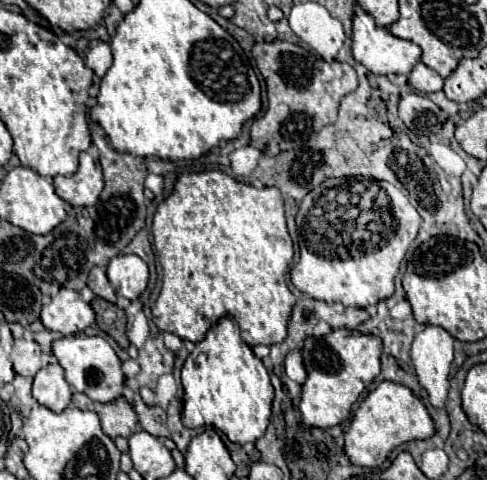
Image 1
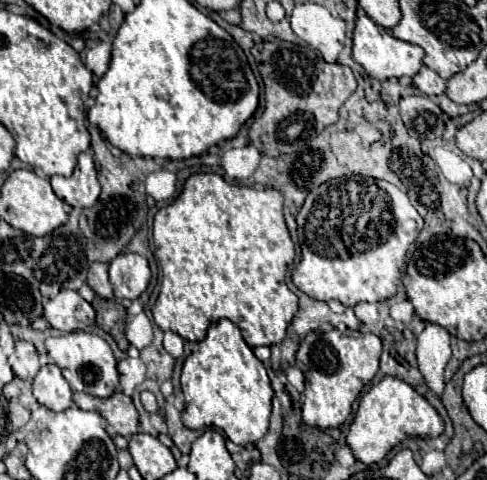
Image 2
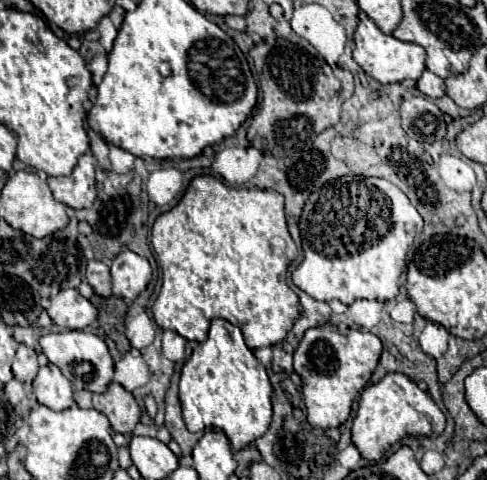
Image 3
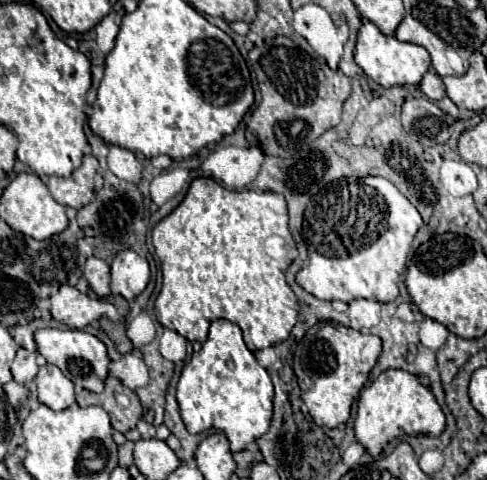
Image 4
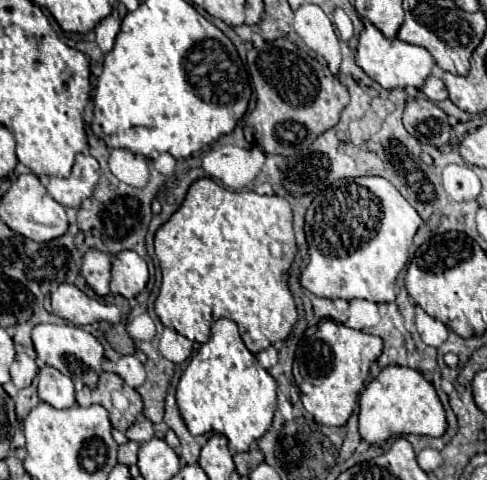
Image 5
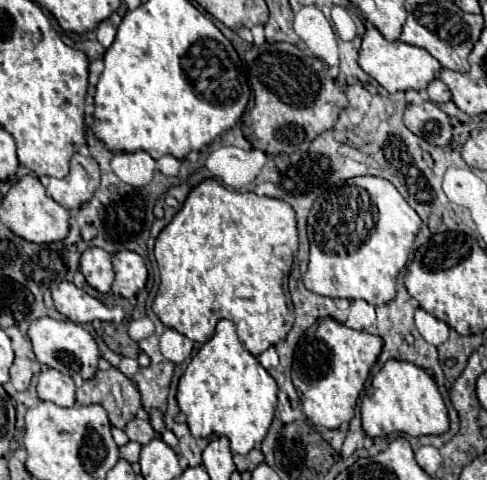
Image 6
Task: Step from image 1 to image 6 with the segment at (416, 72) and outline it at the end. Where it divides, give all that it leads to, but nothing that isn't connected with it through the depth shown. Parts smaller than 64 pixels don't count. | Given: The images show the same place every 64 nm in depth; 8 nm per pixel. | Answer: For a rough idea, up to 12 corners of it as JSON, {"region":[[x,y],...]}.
{"region":[[442,80],[428,86],[428,98],[436,104],[450,102],[452,92]]}

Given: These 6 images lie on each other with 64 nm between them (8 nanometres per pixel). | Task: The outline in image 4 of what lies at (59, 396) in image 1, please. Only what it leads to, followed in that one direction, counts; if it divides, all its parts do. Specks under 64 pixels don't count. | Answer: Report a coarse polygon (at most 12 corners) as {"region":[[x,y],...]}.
{"region":[[52,364],[36,376],[38,400],[52,410],[76,404],[74,384]]}

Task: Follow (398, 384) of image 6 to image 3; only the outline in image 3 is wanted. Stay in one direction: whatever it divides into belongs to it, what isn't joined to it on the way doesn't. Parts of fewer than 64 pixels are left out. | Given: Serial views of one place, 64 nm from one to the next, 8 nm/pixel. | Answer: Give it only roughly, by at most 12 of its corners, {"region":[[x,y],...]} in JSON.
{"region":[[390,372],[360,394],[352,442],[366,460],[404,436],[438,438],[428,392]]}

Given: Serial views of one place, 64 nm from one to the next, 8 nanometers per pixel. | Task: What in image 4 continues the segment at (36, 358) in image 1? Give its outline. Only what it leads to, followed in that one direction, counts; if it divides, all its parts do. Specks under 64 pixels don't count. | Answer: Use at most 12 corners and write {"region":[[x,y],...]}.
{"region":[[20,348],[12,362],[12,376],[28,386],[38,374],[36,354]]}

